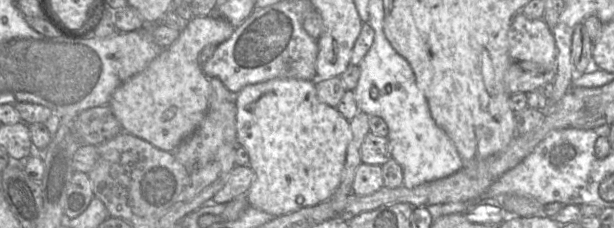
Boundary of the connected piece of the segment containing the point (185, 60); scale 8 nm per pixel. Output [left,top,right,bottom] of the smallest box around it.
[109,17,234,152]

